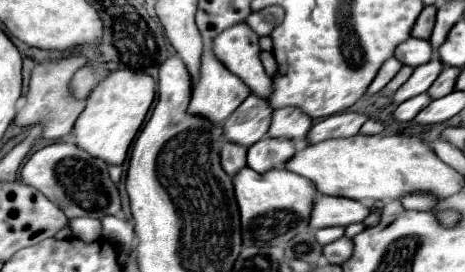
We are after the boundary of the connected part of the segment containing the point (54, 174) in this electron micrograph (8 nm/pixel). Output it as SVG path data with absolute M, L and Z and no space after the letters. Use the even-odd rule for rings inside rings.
M53 143L35 151L21 169L21 181L41 191L67 215L67 219L75 217L101 219L105 215L121 213L119 191L117 185L109 179L107 165L73 143Z

